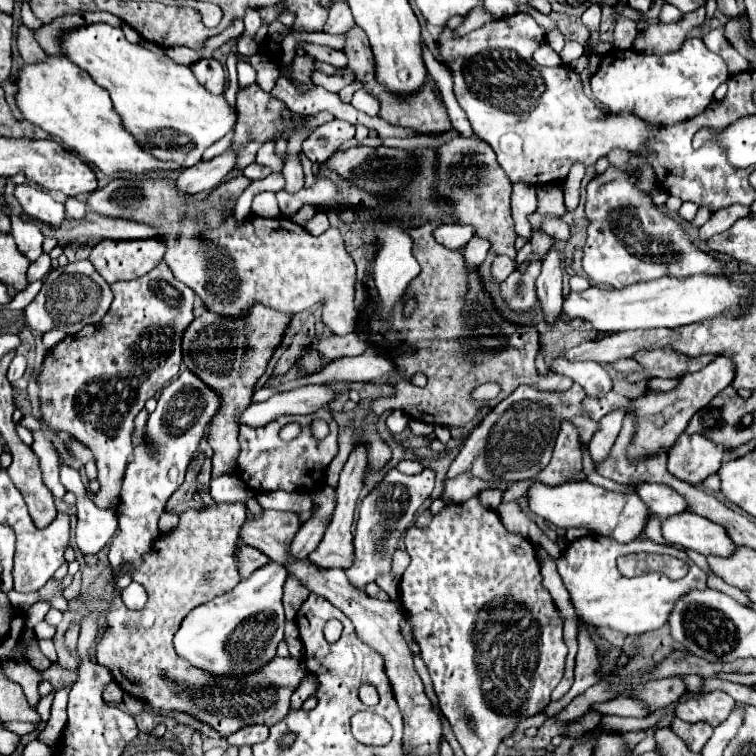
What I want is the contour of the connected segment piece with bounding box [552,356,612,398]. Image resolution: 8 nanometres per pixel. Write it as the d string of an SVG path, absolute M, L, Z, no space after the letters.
M558 356L552 364L552 370L578 382L582 388L586 388L586 394L592 398L602 398L612 390L612 378L596 362L568 362Z

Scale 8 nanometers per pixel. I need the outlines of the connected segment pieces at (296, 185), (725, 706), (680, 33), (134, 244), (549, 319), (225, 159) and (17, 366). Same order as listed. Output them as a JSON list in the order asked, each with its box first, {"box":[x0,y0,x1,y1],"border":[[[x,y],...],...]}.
[{"box":[282,112,334,192],"border":[[[320,112],[316,116],[304,116],[304,124],[288,138],[286,158],[284,158],[284,168],[282,168],[288,192],[298,192],[304,188],[304,172],[302,172],[302,164],[300,164],[302,142],[308,138],[308,134],[314,128],[318,128],[330,120],[334,120],[334,116],[330,112]]]},{"box":[676,690,736,726],"border":[[[716,690],[698,698],[690,698],[676,706],[676,716],[684,722],[708,722],[710,726],[722,724],[730,712],[736,708],[736,702],[730,694]]]},{"box":[632,8,706,54],"border":[[[706,8],[698,10],[696,14],[684,14],[684,18],[678,24],[650,24],[642,30],[642,34],[636,36],[632,48],[642,54],[666,54],[678,50],[682,42],[686,40],[686,34],[694,28],[700,26],[706,18]]]},{"box":[90,238,166,282],"border":[[[158,238],[150,240],[102,240],[90,252],[90,262],[108,282],[134,280],[150,272],[164,256],[166,246]]]},{"box":[536,248,562,324],"border":[[[550,248],[544,264],[542,264],[542,272],[536,280],[536,294],[540,300],[540,308],[544,312],[544,320],[546,324],[554,324],[560,314],[562,314],[562,260],[560,260],[560,252],[556,248]]]},{"box":[176,150,234,196],"border":[[[226,150],[224,154],[220,154],[220,158],[214,158],[210,162],[198,162],[192,168],[186,168],[178,176],[176,188],[180,192],[194,194],[194,196],[206,194],[222,182],[222,178],[232,170],[232,166],[234,166],[234,154]]]},{"box":[8,354,26,384],"border":[[[16,354],[16,358],[12,360],[12,364],[8,368],[8,380],[14,384],[18,378],[22,378],[24,370],[26,370],[26,358],[22,354]]]}]

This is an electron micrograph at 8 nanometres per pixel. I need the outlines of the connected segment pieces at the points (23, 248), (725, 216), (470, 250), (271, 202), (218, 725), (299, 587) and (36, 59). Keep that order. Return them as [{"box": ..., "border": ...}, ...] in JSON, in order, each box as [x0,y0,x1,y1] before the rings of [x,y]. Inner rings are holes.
[{"box":[4,180,44,262],"border":[[[8,180],[6,182],[4,196],[6,196],[8,208],[12,210],[12,214],[10,214],[10,220],[12,220],[12,236],[16,240],[18,250],[22,254],[26,254],[26,258],[30,262],[34,262],[42,254],[42,240],[44,240],[44,236],[42,236],[42,232],[38,230],[38,226],[34,222],[26,222],[26,220],[20,218],[22,208],[20,208],[18,200],[14,198],[14,188],[16,188],[16,184],[12,180]]]},{"box":[700,206,746,240],"border":[[[730,206],[726,210],[718,210],[714,218],[710,218],[702,228],[700,228],[700,240],[710,240],[714,234],[726,232],[736,220],[746,216],[746,206]]]},{"box":[466,236,490,266],"border":[[[478,236],[472,238],[468,242],[468,246],[466,246],[466,260],[468,260],[468,264],[472,264],[472,266],[482,264],[486,254],[488,254],[488,250],[490,250],[490,242],[488,240],[478,238]]]},{"box":[251,192,280,218],"border":[[[268,192],[268,197],[254,197],[251,205],[252,216],[268,216],[268,218],[280,218],[280,208],[276,204],[274,192]]]},{"box":[96,502,308,736],"border":[[[220,502],[220,504],[212,504],[200,510],[184,510],[180,514],[180,522],[166,534],[158,534],[152,540],[150,550],[142,556],[142,564],[134,570],[126,570],[126,574],[132,574],[132,580],[142,584],[146,594],[148,594],[148,602],[142,610],[128,610],[120,598],[122,590],[114,588],[114,596],[106,614],[106,628],[100,636],[100,640],[96,642],[96,660],[98,664],[106,666],[114,678],[114,682],[118,682],[118,686],[142,700],[144,704],[152,706],[154,710],[160,712],[184,712],[190,714],[192,718],[208,724],[210,728],[214,728],[220,736],[230,736],[234,732],[238,732],[244,726],[252,726],[252,724],[264,724],[264,726],[272,726],[276,722],[280,722],[290,708],[290,696],[292,692],[298,688],[300,680],[308,674],[306,666],[302,666],[302,658],[272,658],[266,666],[262,666],[256,672],[244,674],[242,678],[232,678],[232,676],[216,676],[210,674],[206,670],[194,668],[190,662],[186,662],[184,658],[180,658],[174,650],[172,638],[182,622],[182,614],[188,614],[192,608],[206,604],[208,600],[214,600],[216,596],[226,594],[228,590],[234,588],[236,582],[240,582],[236,564],[234,564],[234,550],[236,550],[236,542],[238,542],[238,522],[244,522],[246,518],[246,504],[244,502]]]},{"box":[282,575,310,620],"border":[[[289,575],[284,584],[284,596],[282,596],[286,620],[294,620],[294,614],[298,612],[298,608],[308,596],[310,596],[310,590],[293,575]]]},{"box":[18,26,46,64],"border":[[[20,26],[18,30],[18,52],[26,64],[40,64],[46,60],[46,52],[38,46],[34,34],[26,26]]]}]

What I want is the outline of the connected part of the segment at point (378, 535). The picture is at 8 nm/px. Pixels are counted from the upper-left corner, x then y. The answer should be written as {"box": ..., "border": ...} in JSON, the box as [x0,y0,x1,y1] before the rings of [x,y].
{"box":[346,468,434,588],"border":[[[396,468],[386,474],[386,478],[364,498],[360,506],[360,522],[356,522],[356,560],[350,570],[346,570],[350,582],[356,588],[364,588],[368,582],[374,582],[378,574],[390,570],[392,554],[398,548],[402,534],[414,524],[414,514],[422,502],[432,494],[434,488],[434,470],[426,468],[418,476],[406,476]]]}

